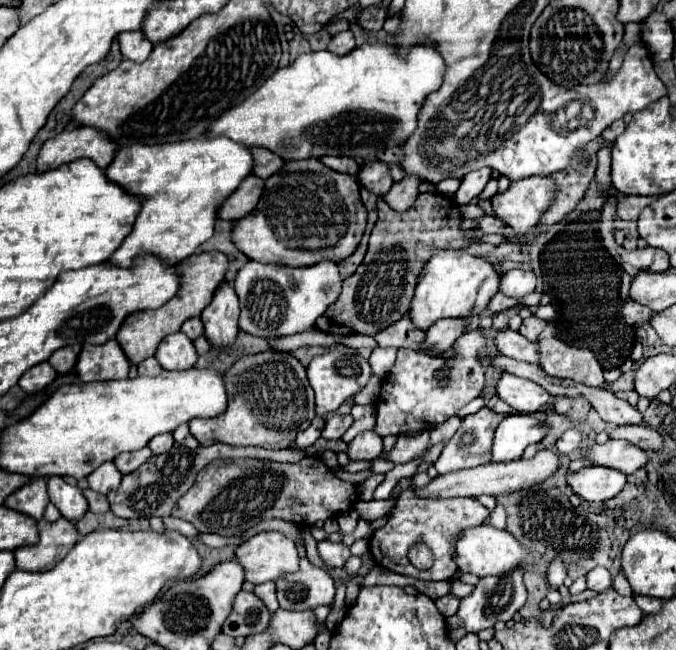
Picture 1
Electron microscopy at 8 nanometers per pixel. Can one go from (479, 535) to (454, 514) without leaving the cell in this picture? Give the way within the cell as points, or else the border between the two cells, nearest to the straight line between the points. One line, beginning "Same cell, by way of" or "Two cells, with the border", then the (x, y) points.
Two cells, with the border (458, 570), (458, 565), (454, 562), (452, 553), (452, 543), (455, 535), (458, 535), (467, 527), (479, 526), (486, 522)

